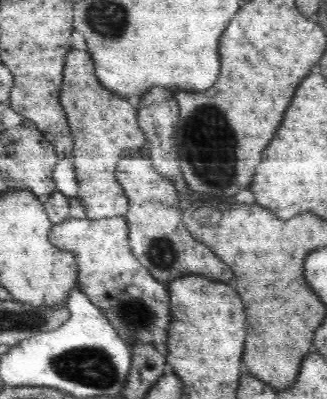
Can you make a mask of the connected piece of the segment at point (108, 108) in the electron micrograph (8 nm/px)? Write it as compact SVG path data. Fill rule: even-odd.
M71 50L65 60L61 82L60 104L73 137L72 159L78 182L77 198L89 220L125 217L129 208L128 198L116 177L117 162L135 149L147 146L146 136L138 124L138 110L129 104L127 98L100 83L91 58L88 52Z

